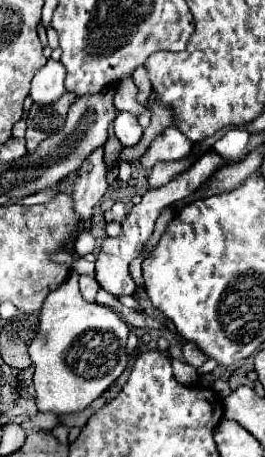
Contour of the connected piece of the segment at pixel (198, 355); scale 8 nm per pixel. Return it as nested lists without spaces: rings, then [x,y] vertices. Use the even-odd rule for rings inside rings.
[[[185,343],[183,345],[183,359],[191,367],[199,367],[199,365],[203,365],[207,361],[207,357],[193,343]]]

